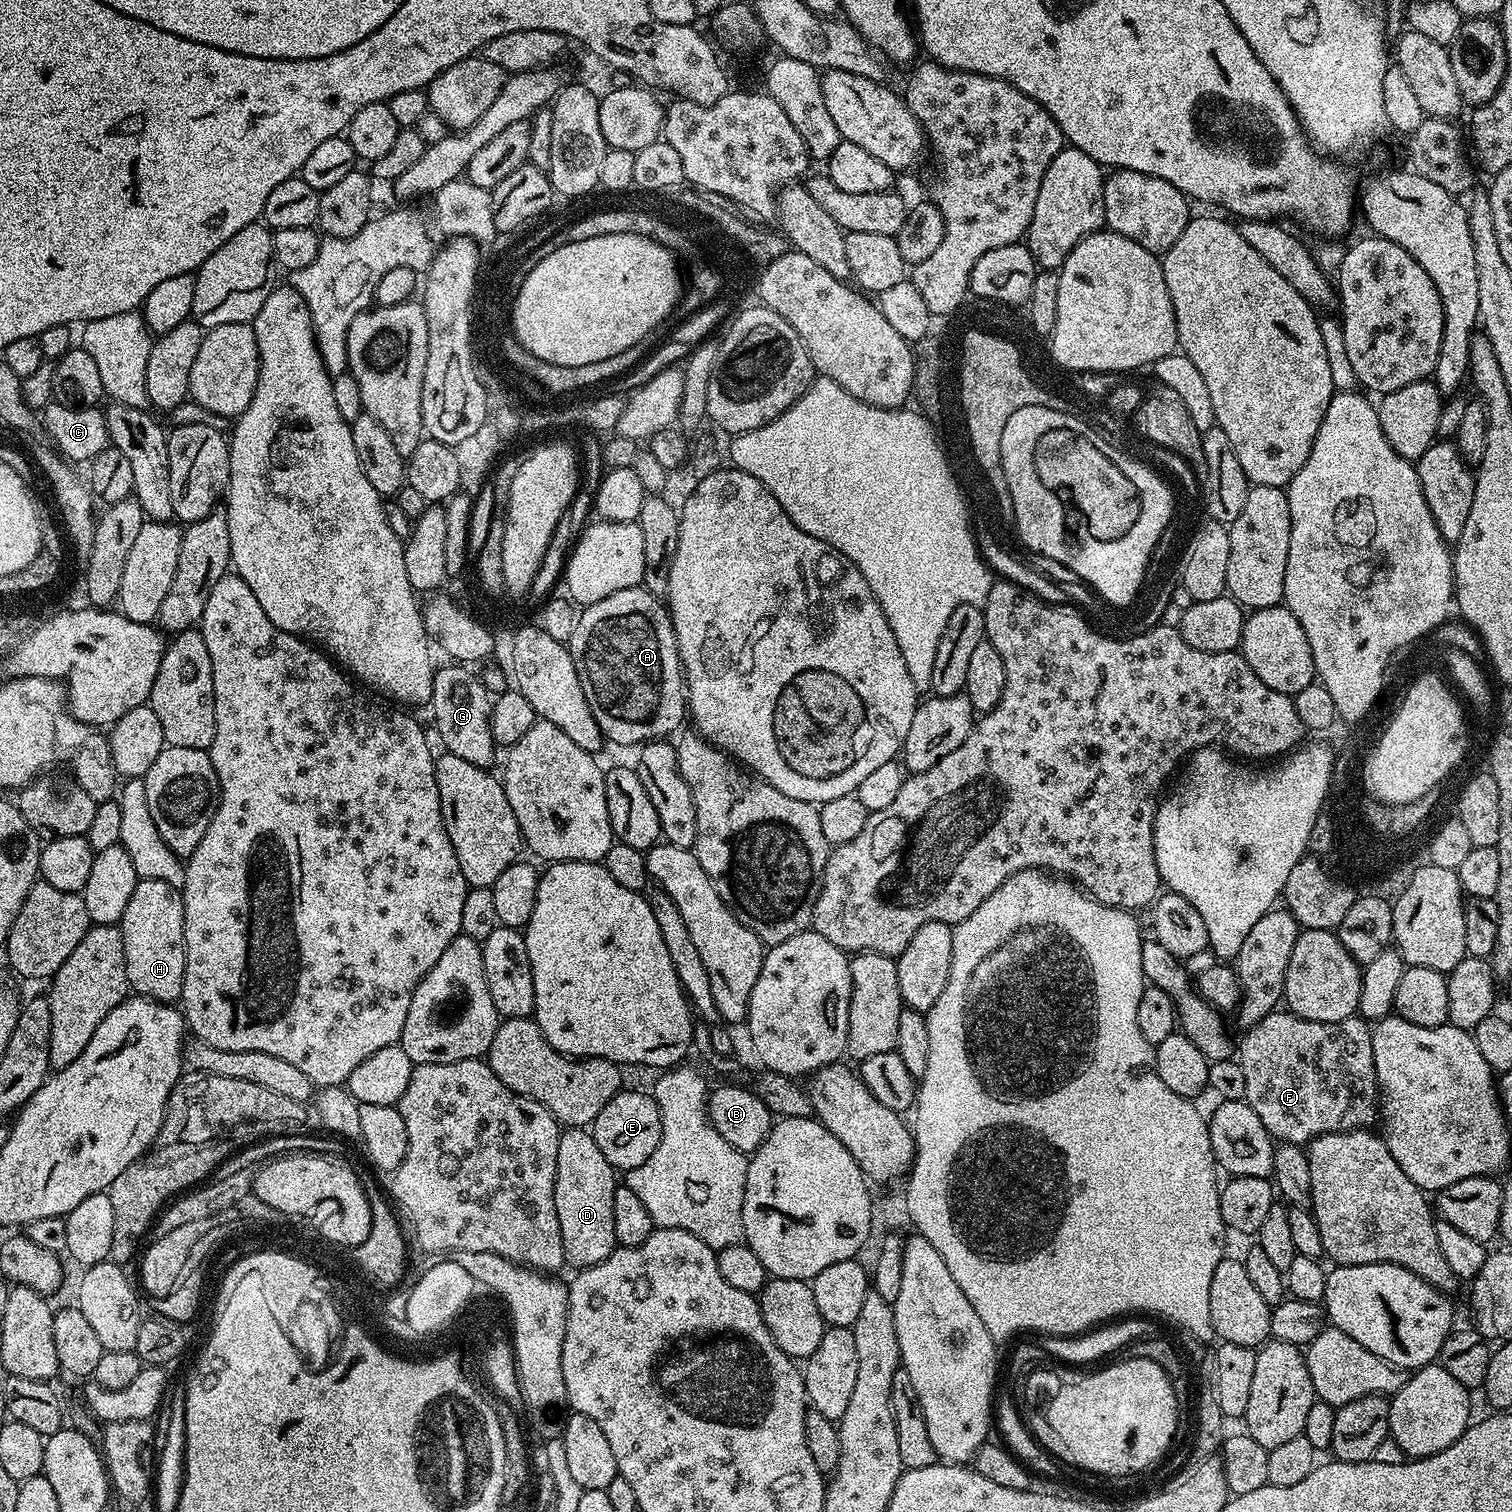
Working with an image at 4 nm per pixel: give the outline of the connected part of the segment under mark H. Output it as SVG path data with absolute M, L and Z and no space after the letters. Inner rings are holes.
M137 879L134 894L130 894L130 902L126 902L118 927L124 943L129 989L147 1000L175 1005L182 994L186 970L184 897L181 889L162 880Z

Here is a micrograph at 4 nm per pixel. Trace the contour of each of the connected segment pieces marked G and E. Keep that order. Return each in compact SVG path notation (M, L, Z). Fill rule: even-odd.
M448 662L445 668L437 667L432 673L432 698L430 709L432 716L436 719L436 732L440 735L440 740L444 743L442 746L444 752L458 754L458 758L470 762L479 768L491 769L492 759L498 752L498 745L494 742L492 731L490 730L490 714L492 713L492 700L483 679L471 672L471 667L461 666L456 662Z
M621 1090L614 1098L610 1098L610 1102L606 1102L606 1106L602 1106L602 1114L598 1114L596 1121L590 1125L590 1131L594 1142L598 1142L598 1150L606 1154L606 1162L626 1174L631 1168L642 1166L642 1162L654 1154L662 1134L660 1108L647 1091Z

